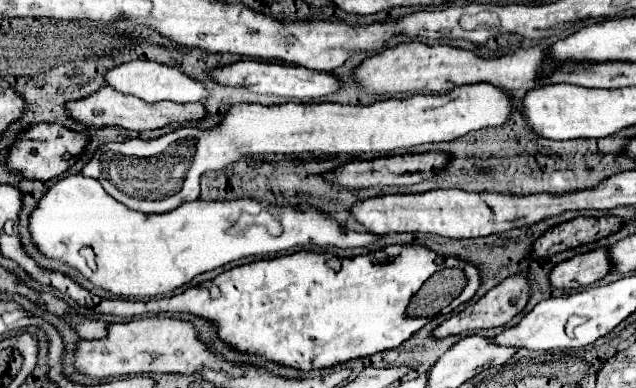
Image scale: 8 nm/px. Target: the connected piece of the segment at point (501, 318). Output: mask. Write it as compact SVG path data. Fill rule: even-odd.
M519 272L515 276L505 278L499 286L495 286L493 290L489 290L477 304L467 306L463 312L451 316L449 320L445 320L443 324L439 324L433 330L435 338L445 338L445 336L453 336L453 334L465 334L465 332L475 332L475 330L483 330L483 328L495 328L495 326L505 326L515 314L519 314L531 296L531 284L529 284L529 276L525 272Z

